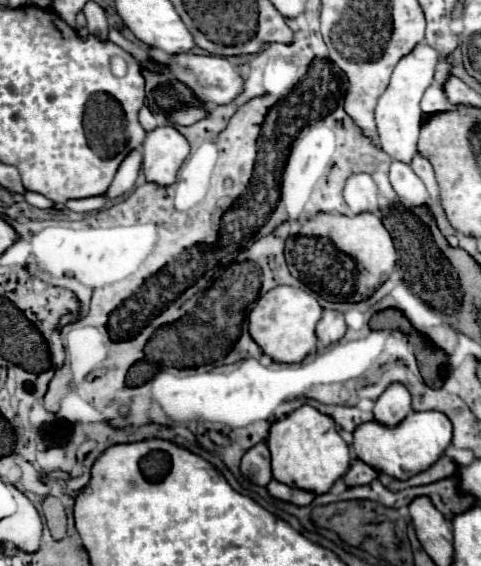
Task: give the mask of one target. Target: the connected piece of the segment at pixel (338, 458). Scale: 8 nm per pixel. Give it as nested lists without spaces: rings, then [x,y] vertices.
[[[302,404],[290,416],[276,420],[268,434],[268,448],[272,452],[272,474],[278,482],[294,488],[324,494],[350,468],[350,446],[338,432],[334,418],[322,414],[310,404]]]

